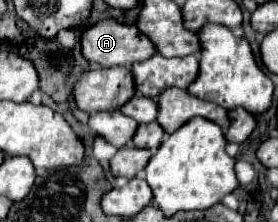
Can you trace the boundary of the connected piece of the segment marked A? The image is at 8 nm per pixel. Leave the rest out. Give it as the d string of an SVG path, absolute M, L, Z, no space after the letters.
M105 18L105 20L95 22L93 26L83 28L79 42L81 42L83 56L101 68L111 68L111 66L129 68L133 62L147 60L155 54L151 40L145 34L141 34L141 30L135 24L121 24L115 18Z

